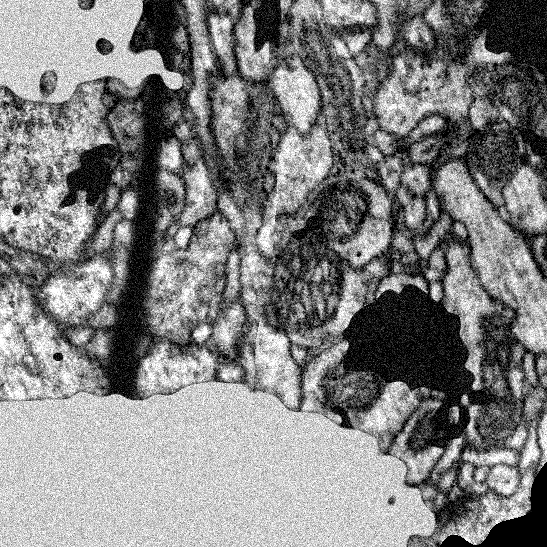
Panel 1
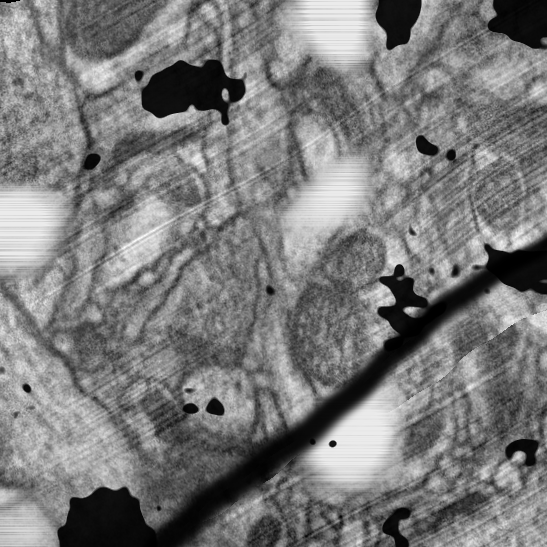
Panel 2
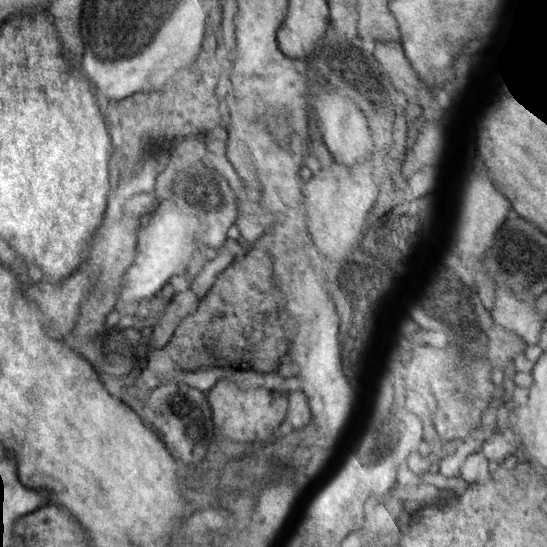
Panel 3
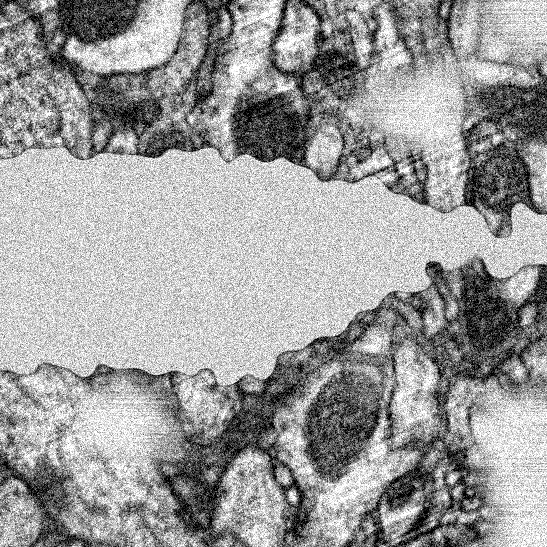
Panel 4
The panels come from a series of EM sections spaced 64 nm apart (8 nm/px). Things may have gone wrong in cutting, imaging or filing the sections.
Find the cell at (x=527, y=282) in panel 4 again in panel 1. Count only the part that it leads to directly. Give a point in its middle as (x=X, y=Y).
(x=525, y=194)

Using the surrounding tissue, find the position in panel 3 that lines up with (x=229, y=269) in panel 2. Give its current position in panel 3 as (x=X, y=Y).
(x=271, y=279)

